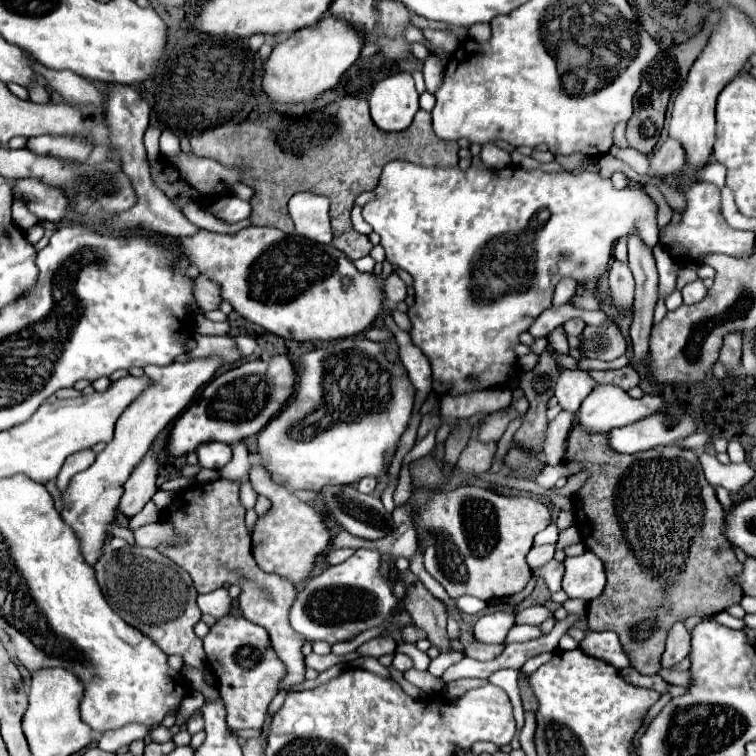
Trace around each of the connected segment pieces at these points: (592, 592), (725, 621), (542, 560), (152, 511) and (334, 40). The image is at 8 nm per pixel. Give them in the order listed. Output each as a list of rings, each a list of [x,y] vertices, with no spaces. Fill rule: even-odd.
[[[584,552],[582,556],[566,558],[566,574],[562,580],[562,590],[568,598],[582,598],[592,602],[602,594],[606,584],[604,564],[592,552]]]
[[[720,612],[720,614],[716,614],[712,620],[718,622],[718,624],[722,624],[722,626],[730,626],[730,628],[742,628],[742,626],[744,626],[742,620],[736,620],[736,618],[730,616],[728,612]]]
[[[544,544],[544,546],[534,546],[528,554],[528,566],[532,570],[536,568],[542,568],[546,562],[550,562],[554,558],[554,550],[556,546],[554,544]]]
[[[150,500],[132,520],[130,520],[130,528],[134,530],[134,528],[138,528],[138,526],[142,526],[142,524],[148,524],[148,522],[154,522],[154,516],[156,516],[156,520],[158,520],[158,516],[160,516],[160,512],[158,512],[158,508],[154,506],[154,502]]]
[[[326,16],[316,26],[288,34],[264,62],[264,94],[280,104],[314,100],[322,92],[334,88],[340,76],[360,58],[364,48],[362,38],[364,34],[360,30],[336,16]]]

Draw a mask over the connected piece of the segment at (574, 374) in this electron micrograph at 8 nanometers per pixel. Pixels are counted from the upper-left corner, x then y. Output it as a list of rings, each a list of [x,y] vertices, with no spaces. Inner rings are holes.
[[[560,368],[558,376],[556,376],[554,396],[558,398],[558,404],[562,406],[562,410],[578,412],[582,400],[594,390],[594,386],[596,386],[596,382],[592,380],[592,376],[588,372]]]

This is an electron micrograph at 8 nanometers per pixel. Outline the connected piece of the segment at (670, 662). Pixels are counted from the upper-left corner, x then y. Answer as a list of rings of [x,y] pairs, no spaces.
[[[678,622],[678,626],[672,626],[668,632],[668,640],[666,640],[666,650],[662,654],[662,666],[670,668],[678,662],[682,662],[690,652],[690,634],[684,628],[682,622]]]

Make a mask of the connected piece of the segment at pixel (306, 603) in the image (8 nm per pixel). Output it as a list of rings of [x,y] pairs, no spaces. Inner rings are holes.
[[[360,548],[356,550],[346,562],[338,564],[338,566],[328,566],[324,568],[318,576],[312,576],[304,590],[298,594],[296,602],[290,608],[290,624],[292,628],[302,634],[306,640],[310,642],[328,642],[330,646],[336,642],[348,642],[354,636],[358,636],[360,632],[368,630],[368,628],[376,628],[382,626],[396,610],[396,606],[402,600],[398,596],[394,596],[390,582],[380,574],[380,556],[374,550],[368,548]]]

